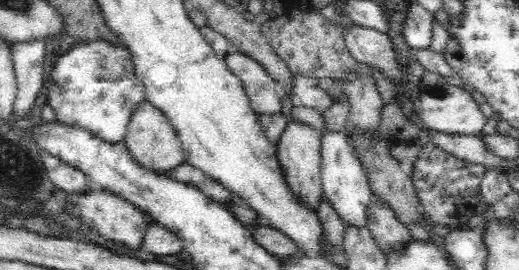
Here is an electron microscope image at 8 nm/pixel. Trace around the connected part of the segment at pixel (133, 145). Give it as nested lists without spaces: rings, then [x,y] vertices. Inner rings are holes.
[[[147,101],[139,103],[137,109],[133,111],[133,117],[131,117],[127,133],[125,133],[125,143],[127,143],[127,151],[129,151],[131,159],[135,163],[139,163],[141,169],[153,171],[155,175],[169,175],[185,163],[183,145],[175,133],[175,127],[167,121],[163,111],[157,111],[157,107],[149,105]]]

